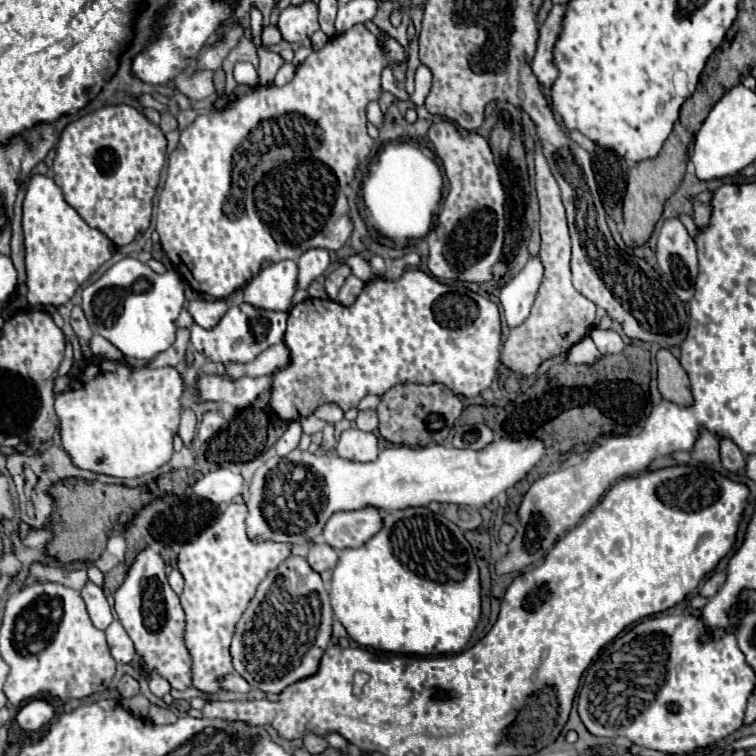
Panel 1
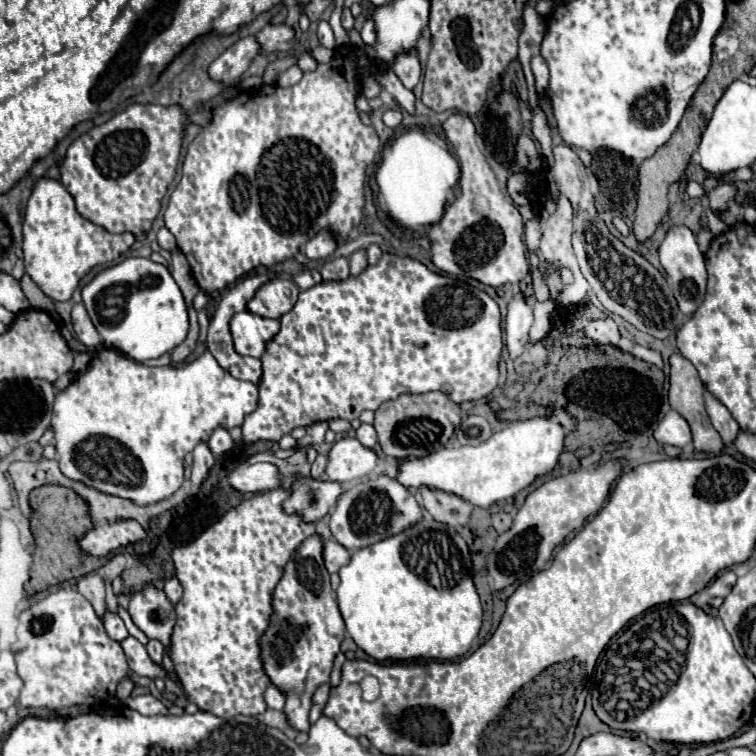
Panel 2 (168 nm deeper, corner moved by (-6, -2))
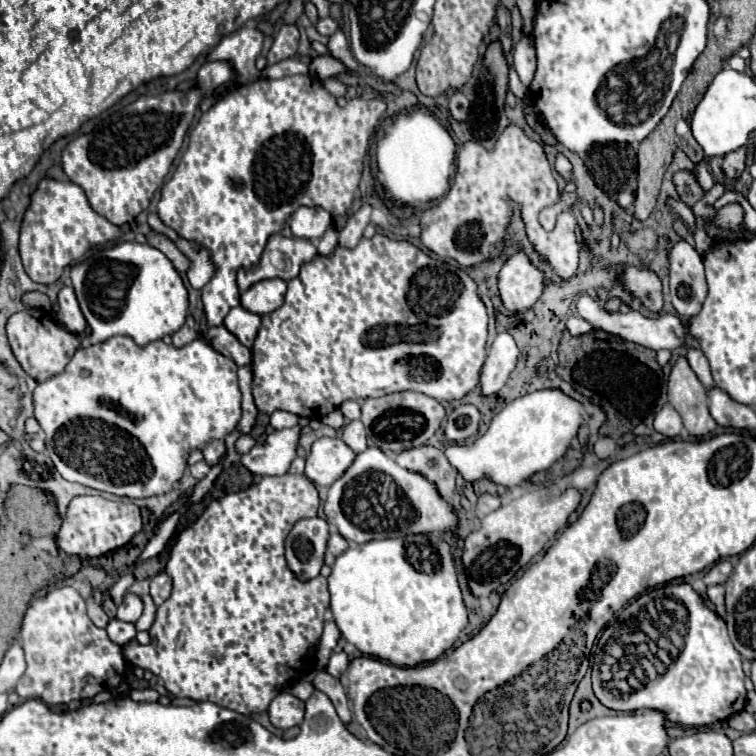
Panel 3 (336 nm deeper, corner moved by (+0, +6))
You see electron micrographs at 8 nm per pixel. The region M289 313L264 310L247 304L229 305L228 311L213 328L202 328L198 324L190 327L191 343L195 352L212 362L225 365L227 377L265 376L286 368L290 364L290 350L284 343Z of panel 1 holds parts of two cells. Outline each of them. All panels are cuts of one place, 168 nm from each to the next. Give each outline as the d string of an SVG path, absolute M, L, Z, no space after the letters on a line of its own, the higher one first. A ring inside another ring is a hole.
M245 301L241 305L229 305L228 311L213 328L202 328L198 324L190 327L190 346L215 363L252 363L270 346L284 341L288 315L286 312L256 308Z
M280 342L275 346L270 346L268 350L259 354L252 363L229 363L225 364L227 377L240 379L242 376L265 376L286 368L290 364L290 350L286 344Z

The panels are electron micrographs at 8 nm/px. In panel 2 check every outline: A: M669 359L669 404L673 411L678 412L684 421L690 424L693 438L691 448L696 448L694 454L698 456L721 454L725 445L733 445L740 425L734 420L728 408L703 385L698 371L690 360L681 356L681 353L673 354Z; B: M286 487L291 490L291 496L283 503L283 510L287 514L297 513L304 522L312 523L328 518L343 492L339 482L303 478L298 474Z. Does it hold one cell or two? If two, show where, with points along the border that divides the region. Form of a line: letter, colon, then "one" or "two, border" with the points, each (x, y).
A: two, border (705, 387), (702, 393), (705, 411), (709, 422), (725, 444)
B: one

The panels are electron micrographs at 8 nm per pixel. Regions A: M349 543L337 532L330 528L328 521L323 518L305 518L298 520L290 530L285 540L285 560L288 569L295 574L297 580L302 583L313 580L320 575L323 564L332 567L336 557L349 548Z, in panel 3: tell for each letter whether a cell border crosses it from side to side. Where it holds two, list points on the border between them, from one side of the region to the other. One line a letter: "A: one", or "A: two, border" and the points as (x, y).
A: two, border (330, 528), (323, 557), (325, 562)

